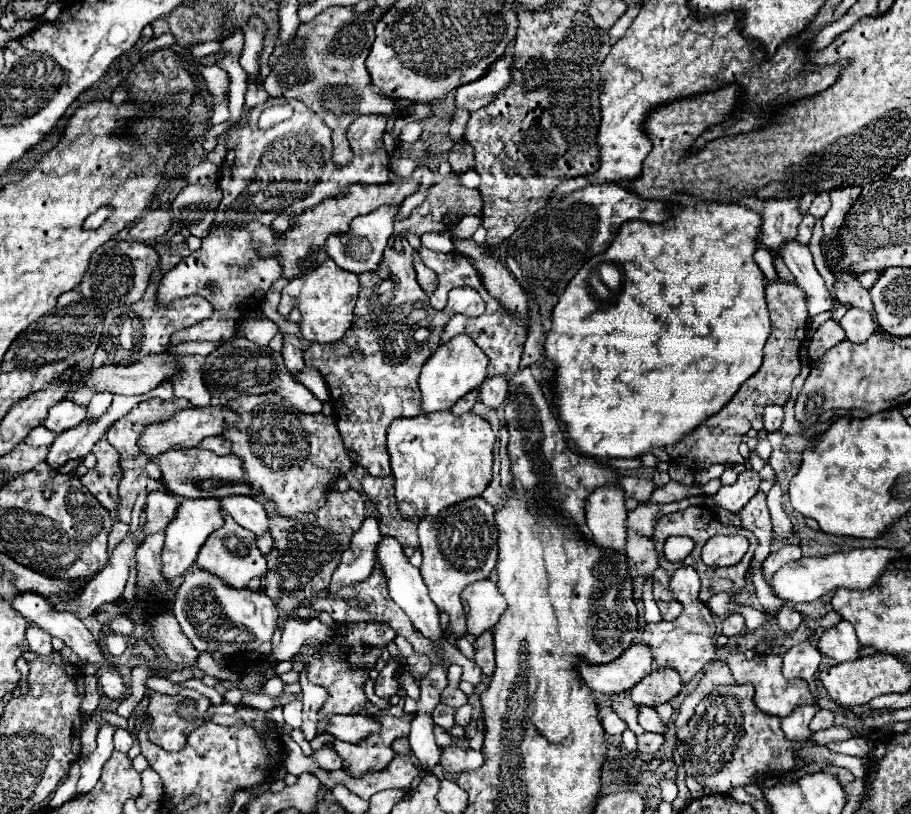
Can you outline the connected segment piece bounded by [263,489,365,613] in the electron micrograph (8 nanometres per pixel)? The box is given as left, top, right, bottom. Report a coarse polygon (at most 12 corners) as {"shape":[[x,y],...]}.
{"shape":[[355,489],[317,513],[269,505],[267,587],[293,613],[329,587],[365,519]]}

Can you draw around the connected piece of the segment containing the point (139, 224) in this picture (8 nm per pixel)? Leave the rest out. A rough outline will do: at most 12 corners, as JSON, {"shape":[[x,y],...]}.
{"shape":[[153,209],[135,221],[131,237],[153,241],[171,229],[169,213]]}

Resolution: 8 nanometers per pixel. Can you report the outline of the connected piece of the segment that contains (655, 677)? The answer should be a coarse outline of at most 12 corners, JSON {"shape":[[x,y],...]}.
{"shape":[[655,669],[629,693],[637,705],[661,705],[683,681],[675,669]]}

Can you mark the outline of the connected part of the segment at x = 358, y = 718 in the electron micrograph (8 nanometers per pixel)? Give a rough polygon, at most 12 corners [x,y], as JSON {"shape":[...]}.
{"shape":[[337,715],[327,733],[357,743],[379,733],[373,715]]}

